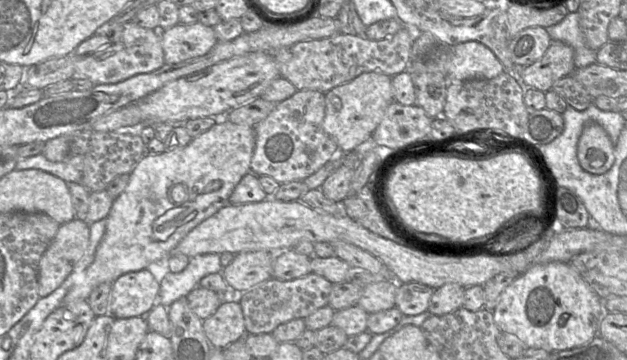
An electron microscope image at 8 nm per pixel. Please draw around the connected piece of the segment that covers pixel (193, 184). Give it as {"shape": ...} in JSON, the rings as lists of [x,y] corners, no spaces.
{"shape":[[[223,119],[222,122],[218,122],[210,127],[205,132],[199,134],[197,137],[193,138],[189,144],[186,146],[176,149],[176,150],[166,150],[159,154],[145,154],[143,158],[139,161],[139,163],[134,167],[134,169],[130,173],[129,183],[124,189],[124,191],[114,199],[110,212],[106,218],[106,229],[103,238],[101,239],[95,253],[95,257],[90,266],[86,269],[85,272],[80,276],[80,281],[76,282],[69,292],[64,297],[61,305],[69,305],[70,303],[74,303],[76,301],[87,300],[92,291],[99,285],[103,283],[113,283],[120,276],[134,271],[139,271],[142,269],[146,269],[148,265],[150,265],[154,261],[158,261],[162,258],[168,258],[174,248],[178,245],[178,243],[198,224],[207,218],[214,215],[218,212],[222,207],[229,204],[229,198],[243,178],[250,170],[251,159],[253,156],[253,152],[255,149],[255,126],[249,125],[236,125],[226,119]]]}

